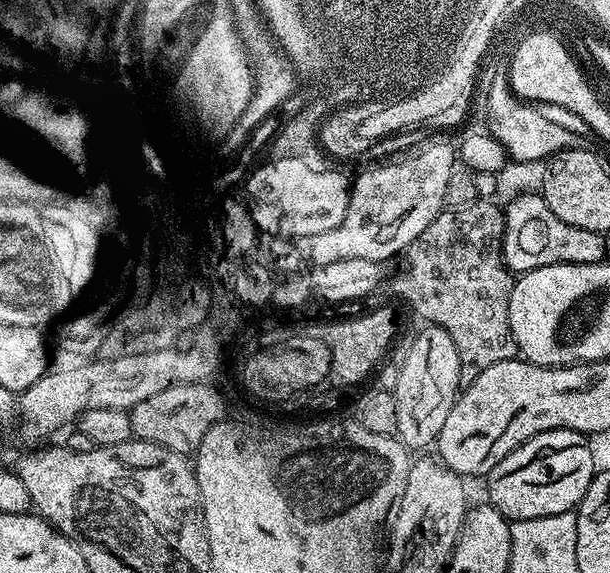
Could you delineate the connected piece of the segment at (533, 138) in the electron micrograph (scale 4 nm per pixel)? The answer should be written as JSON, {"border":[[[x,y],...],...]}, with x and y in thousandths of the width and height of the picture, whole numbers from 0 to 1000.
{"border":[[[823,133],[803,150],[803,166],[797,171],[797,206],[803,211],[802,232],[820,244],[844,284],[900,279],[921,262],[966,262],[970,250],[954,234],[907,213],[887,199],[880,183],[849,169],[836,154],[834,134]]]}

